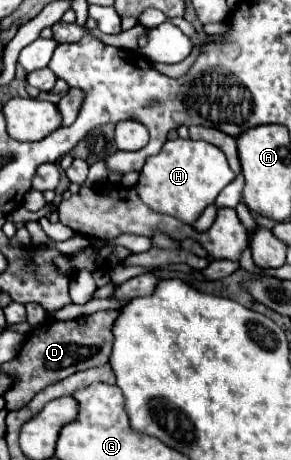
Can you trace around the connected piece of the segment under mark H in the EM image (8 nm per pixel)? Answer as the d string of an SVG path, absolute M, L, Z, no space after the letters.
M174 139L166 141L162 151L154 157L148 157L140 179L136 183L136 193L140 199L154 211L172 215L182 223L194 223L200 213L214 203L218 193L232 183L236 173L230 169L224 153L206 143L206 141L192 141L192 139Z

